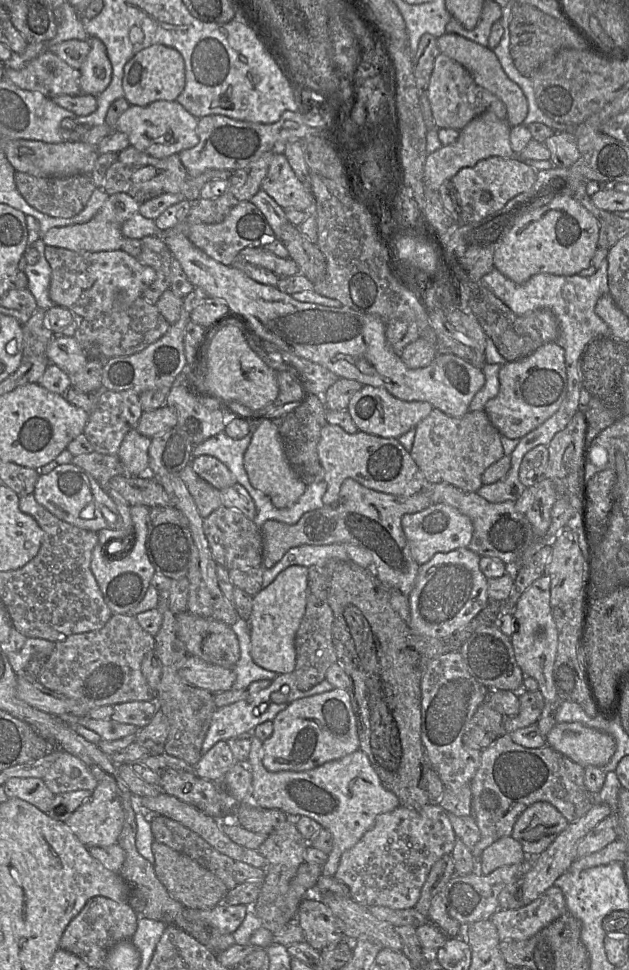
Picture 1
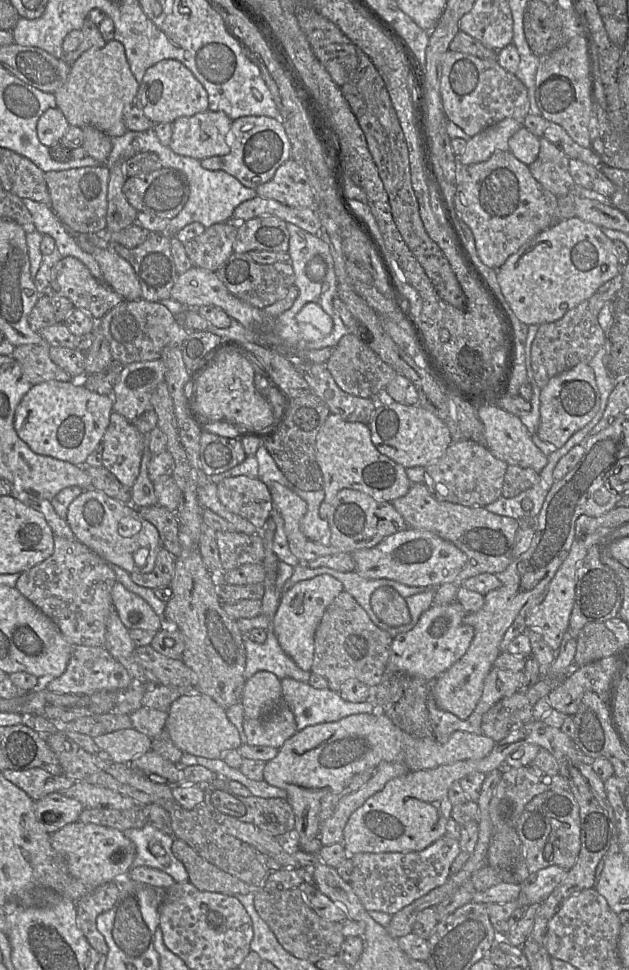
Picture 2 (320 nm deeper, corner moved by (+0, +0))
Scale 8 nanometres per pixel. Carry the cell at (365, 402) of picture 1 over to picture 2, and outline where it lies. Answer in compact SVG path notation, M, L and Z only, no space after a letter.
M399 402L377 404L368 423L371 440L377 450L403 467L426 467L440 458L450 446L452 436L446 423L431 411L418 405Z

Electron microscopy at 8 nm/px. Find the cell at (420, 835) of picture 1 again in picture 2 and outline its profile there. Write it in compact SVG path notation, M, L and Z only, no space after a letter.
M443 836L421 851L357 853L352 858L351 887L367 911L381 911L393 915L431 890L446 883L451 875L451 865L460 853L459 841Z

